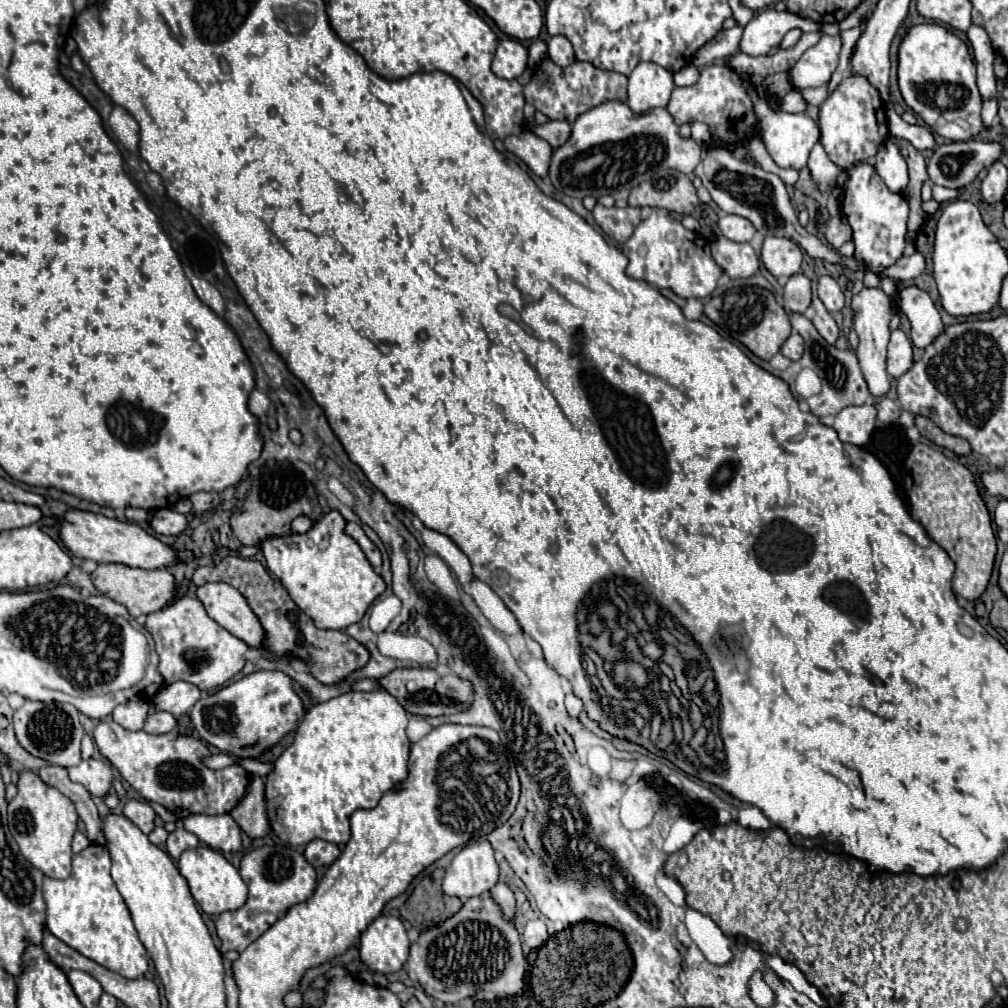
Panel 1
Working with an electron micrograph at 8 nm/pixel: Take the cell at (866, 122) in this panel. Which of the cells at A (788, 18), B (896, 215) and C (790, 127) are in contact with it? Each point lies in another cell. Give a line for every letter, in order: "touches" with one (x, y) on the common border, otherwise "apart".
A: apart
B: touches (855, 163)
C: touches (818, 128)

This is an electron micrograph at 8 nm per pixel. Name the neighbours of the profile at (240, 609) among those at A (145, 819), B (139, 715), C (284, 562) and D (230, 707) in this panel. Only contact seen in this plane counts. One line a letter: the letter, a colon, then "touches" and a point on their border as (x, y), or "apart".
A: apart
B: apart
C: apart
D: apart

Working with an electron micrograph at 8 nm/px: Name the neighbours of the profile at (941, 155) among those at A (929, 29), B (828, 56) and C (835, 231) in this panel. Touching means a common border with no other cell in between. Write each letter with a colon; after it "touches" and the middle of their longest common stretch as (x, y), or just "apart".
A: touches (959, 141)
B: apart
C: apart

